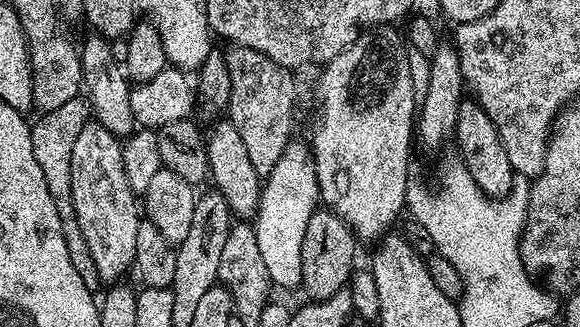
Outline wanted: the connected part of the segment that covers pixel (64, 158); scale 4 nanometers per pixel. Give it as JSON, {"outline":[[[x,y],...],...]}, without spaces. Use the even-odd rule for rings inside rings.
{"outline":[[[77,97],[66,101],[66,105],[58,105],[58,109],[50,109],[39,116],[37,123],[31,124],[34,158],[42,169],[42,177],[46,177],[46,189],[50,189],[50,197],[54,197],[54,209],[58,209],[58,217],[62,221],[62,237],[66,237],[66,250],[70,252],[70,261],[74,261],[74,269],[82,276],[82,281],[93,289],[101,286],[98,269],[94,269],[94,257],[90,257],[90,249],[86,249],[86,237],[82,237],[82,229],[78,229],[78,221],[74,213],[74,201],[70,189],[70,153],[74,153],[74,141],[78,141],[78,133],[90,121],[90,104],[87,98]]]}

